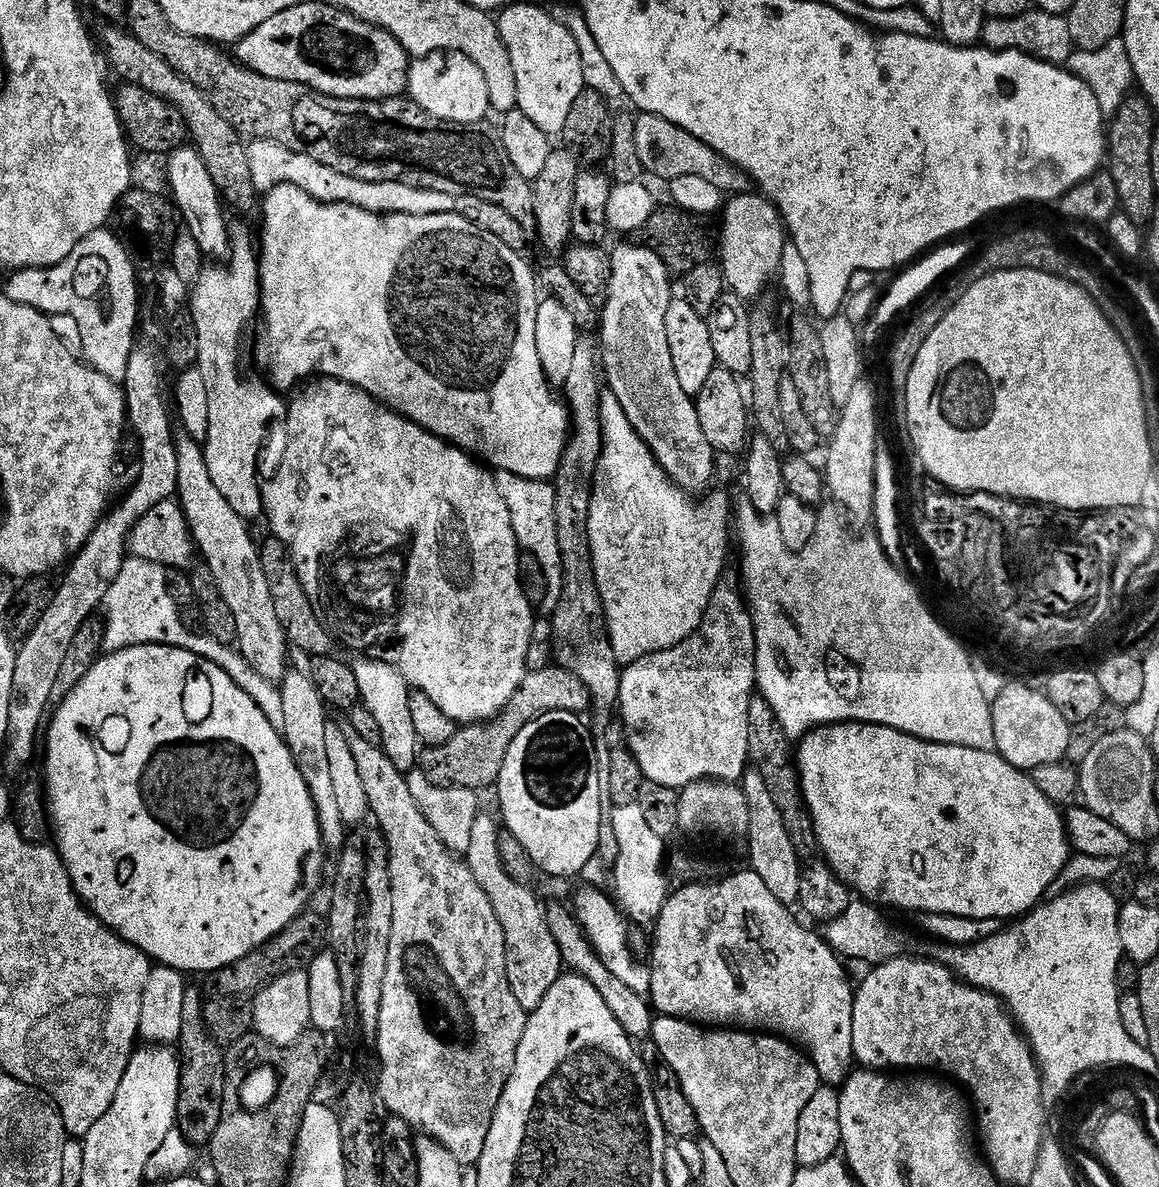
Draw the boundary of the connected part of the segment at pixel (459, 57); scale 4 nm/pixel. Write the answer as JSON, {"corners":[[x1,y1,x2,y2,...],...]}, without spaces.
{"corners":[[455,50,447,55,443,51,429,52,411,65,410,96,425,111,459,124,481,123,494,100,493,89,489,88,483,70,470,57]]}

